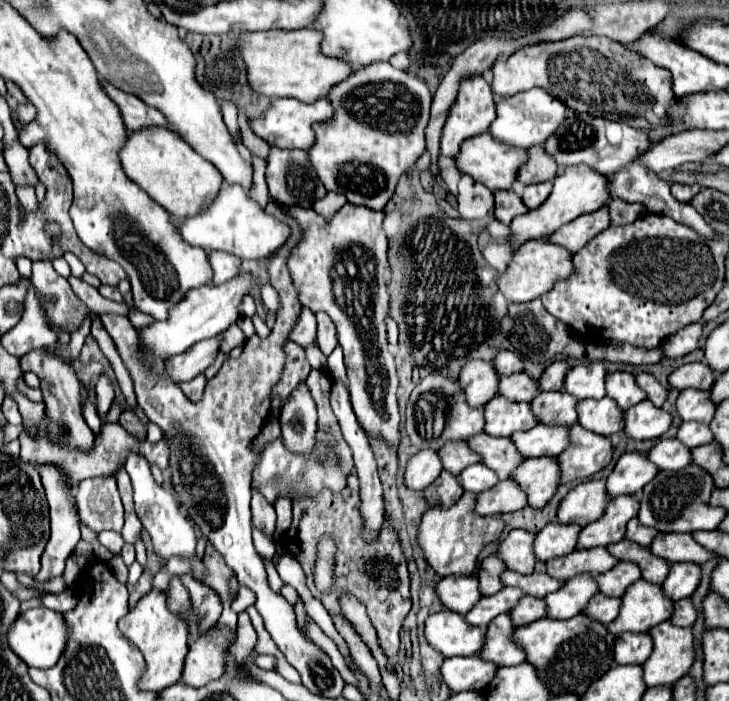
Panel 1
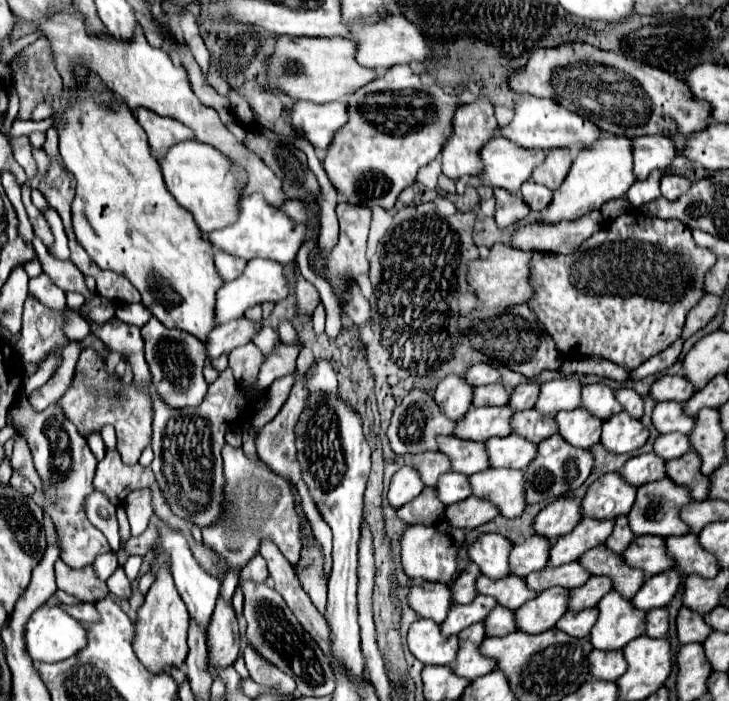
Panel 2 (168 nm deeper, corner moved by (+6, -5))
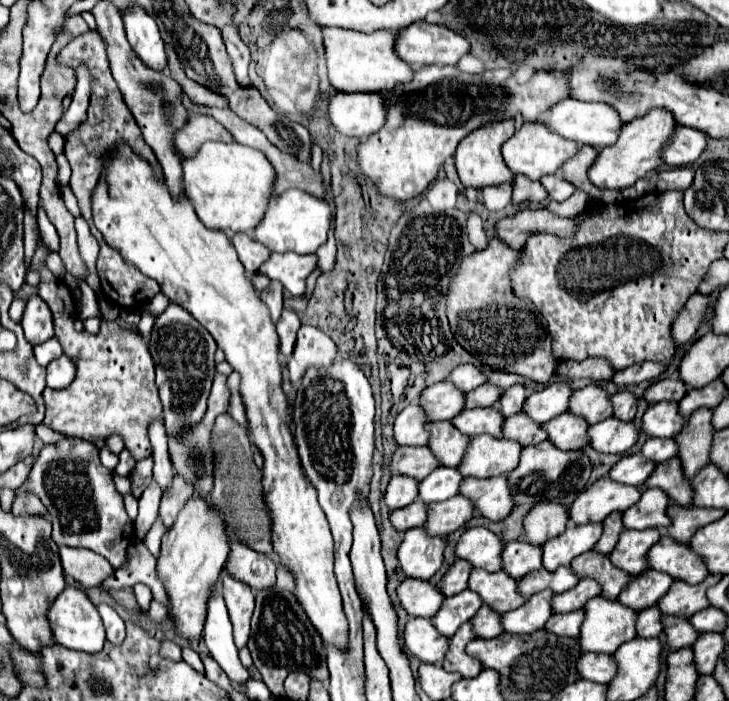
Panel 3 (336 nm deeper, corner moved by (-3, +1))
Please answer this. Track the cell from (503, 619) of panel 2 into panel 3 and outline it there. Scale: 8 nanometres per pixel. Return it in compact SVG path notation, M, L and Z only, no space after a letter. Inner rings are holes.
M487 604L479 608L479 612L473 616L473 630L477 638L495 638L503 634L503 624L501 624L501 614L493 612Z

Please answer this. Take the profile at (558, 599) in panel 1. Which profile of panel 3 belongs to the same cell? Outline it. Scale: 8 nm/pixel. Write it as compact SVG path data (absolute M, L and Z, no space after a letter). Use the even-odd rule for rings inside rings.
M545 590L545 592L533 594L521 608L513 612L505 612L501 616L505 632L533 634L535 630L541 630L549 620L549 616L553 616L553 608L551 608L553 596L555 596L553 590Z

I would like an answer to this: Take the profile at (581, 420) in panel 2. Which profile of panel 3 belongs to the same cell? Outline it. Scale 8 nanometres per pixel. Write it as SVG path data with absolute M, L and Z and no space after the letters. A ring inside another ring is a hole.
M571 412L555 416L549 424L543 426L549 434L549 440L561 450L579 450L589 444L589 424Z

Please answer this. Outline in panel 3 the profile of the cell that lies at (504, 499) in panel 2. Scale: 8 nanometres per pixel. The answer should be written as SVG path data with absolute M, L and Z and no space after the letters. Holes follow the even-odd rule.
M493 476L493 478L465 478L459 490L465 498L475 504L477 514L489 520L503 520L513 510L513 496L509 494L507 476Z

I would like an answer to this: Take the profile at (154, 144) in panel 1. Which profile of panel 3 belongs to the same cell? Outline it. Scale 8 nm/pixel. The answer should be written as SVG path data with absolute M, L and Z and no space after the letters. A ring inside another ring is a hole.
M205 142L199 150L183 158L183 186L185 196L191 200L199 220L207 228L249 232L253 230L265 212L271 196L275 170L263 152L237 142Z

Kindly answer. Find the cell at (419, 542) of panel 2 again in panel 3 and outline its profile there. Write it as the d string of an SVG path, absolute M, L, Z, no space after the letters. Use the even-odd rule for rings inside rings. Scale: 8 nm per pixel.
M411 528L399 546L397 558L409 578L429 580L443 566L445 538L427 536L425 528Z

